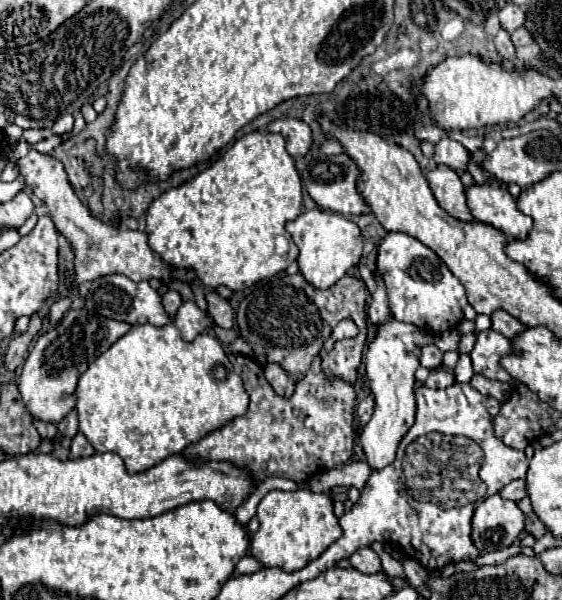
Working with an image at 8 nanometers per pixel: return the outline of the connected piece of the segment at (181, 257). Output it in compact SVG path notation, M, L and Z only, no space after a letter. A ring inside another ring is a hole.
M250 132L250 134L244 134L242 138L238 138L234 142L234 146L220 160L216 160L210 168L200 172L190 182L186 182L186 184L182 184L178 188L170 188L168 192L164 192L160 198L156 198L150 204L150 208L148 208L148 222L146 222L148 224L148 244L150 244L150 248L156 254L160 254L160 258L164 262L168 262L168 264L172 264L176 268L194 268L198 278L200 278L200 282L206 288L210 288L210 290L214 290L216 286L228 286L230 290L244 290L244 288L248 288L248 286L252 286L252 284L256 284L256 282L260 282L264 278L276 276L278 272L286 270L290 263L297 259L299 250L293 240L288 239L291 236L284 226L286 226L286 222L296 220L300 214L302 214L302 184L300 184L300 176L298 176L298 170L294 166L294 160L292 160L292 156L286 150L284 138L280 134L272 134L272 132L268 132L268 134Z

